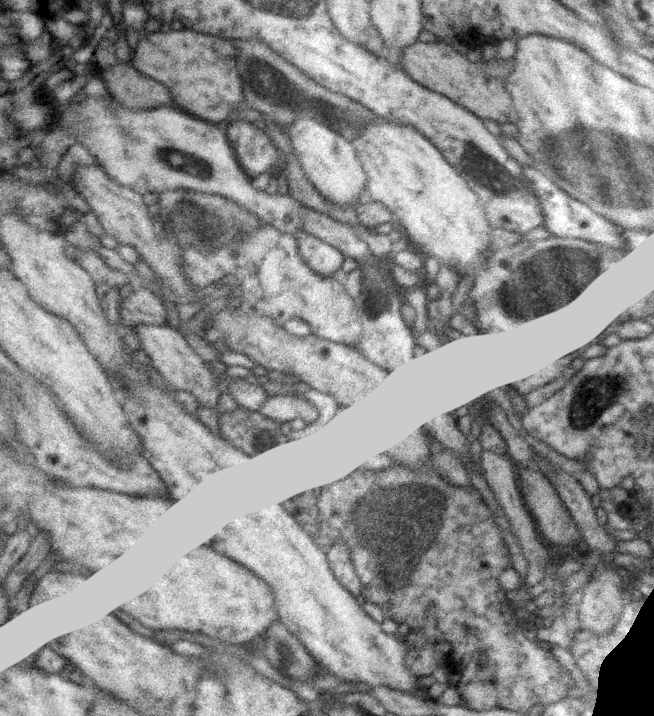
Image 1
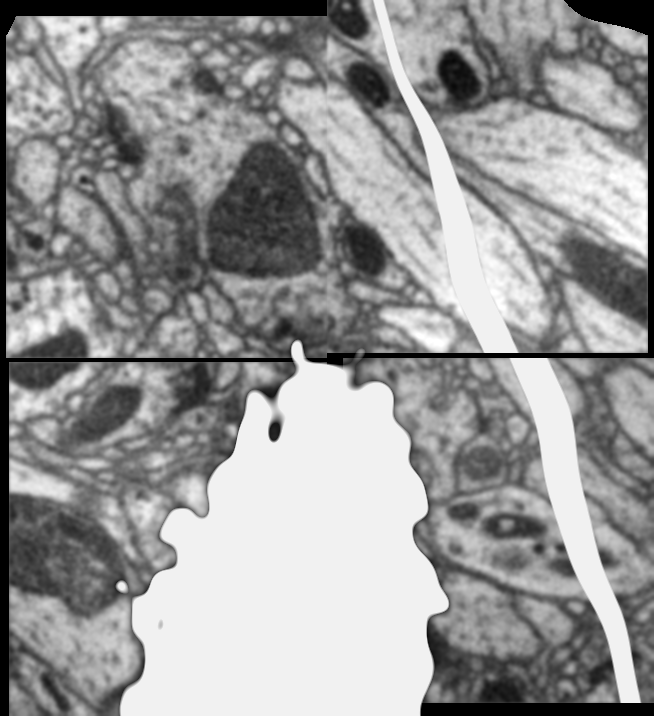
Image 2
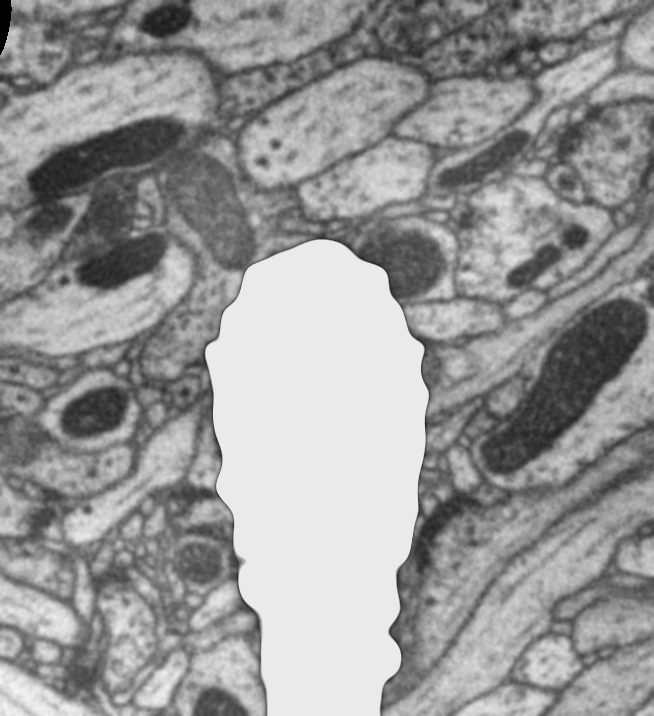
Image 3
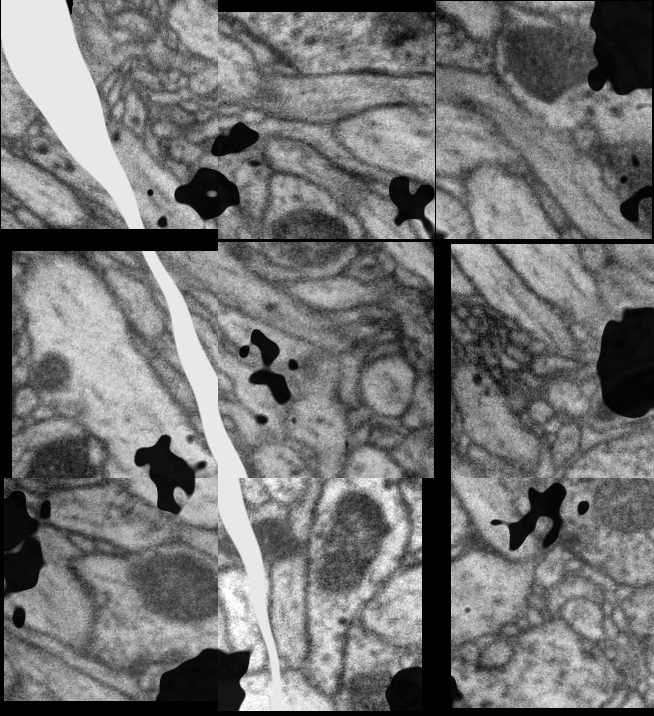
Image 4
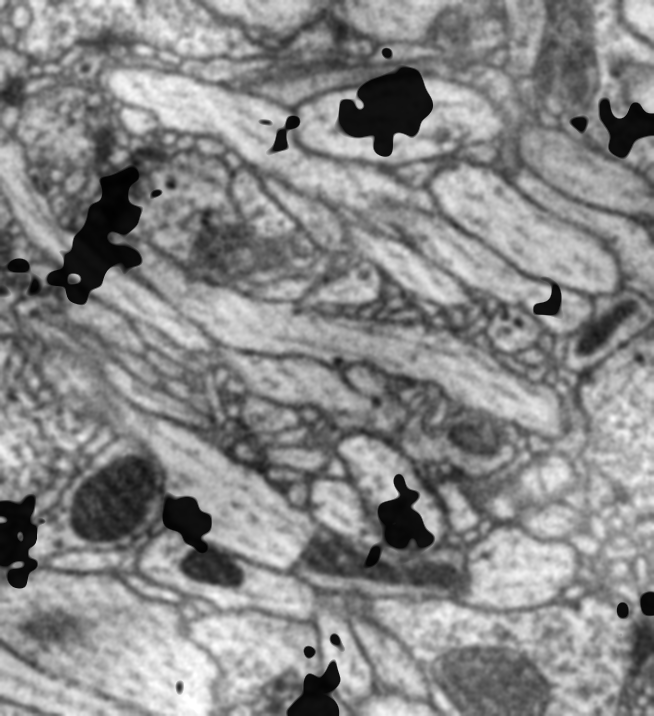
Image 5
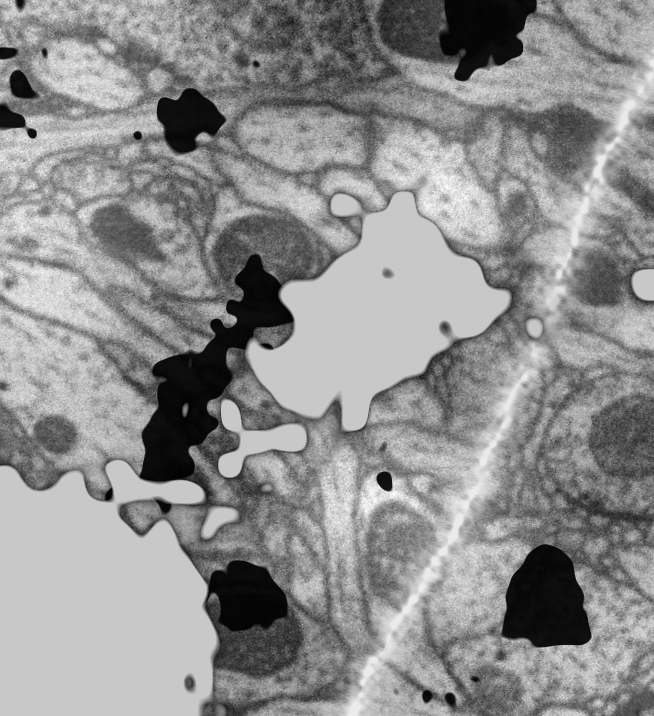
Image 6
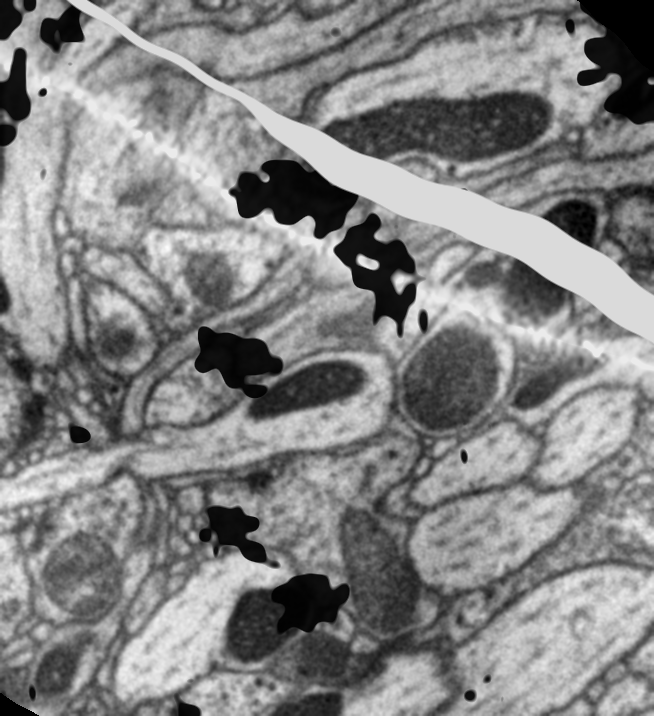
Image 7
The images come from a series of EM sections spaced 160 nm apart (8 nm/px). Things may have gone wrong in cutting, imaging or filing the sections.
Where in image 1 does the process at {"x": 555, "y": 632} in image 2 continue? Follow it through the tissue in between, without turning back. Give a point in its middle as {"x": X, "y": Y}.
{"x": 137, "y": 91}

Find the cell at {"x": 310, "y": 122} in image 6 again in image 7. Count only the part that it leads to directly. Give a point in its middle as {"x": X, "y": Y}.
{"x": 595, "y": 425}

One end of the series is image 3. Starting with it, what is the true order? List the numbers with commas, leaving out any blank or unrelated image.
3, 7, 6, 4, 5, 1, 2

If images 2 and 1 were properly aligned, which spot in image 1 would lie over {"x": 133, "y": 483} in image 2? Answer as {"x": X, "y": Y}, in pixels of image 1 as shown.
{"x": 501, "y": 219}

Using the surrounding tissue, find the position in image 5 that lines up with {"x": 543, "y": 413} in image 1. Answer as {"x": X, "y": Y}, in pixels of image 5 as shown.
{"x": 118, "y": 390}

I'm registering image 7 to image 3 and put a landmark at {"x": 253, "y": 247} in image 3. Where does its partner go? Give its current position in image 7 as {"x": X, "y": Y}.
{"x": 374, "y": 504}

